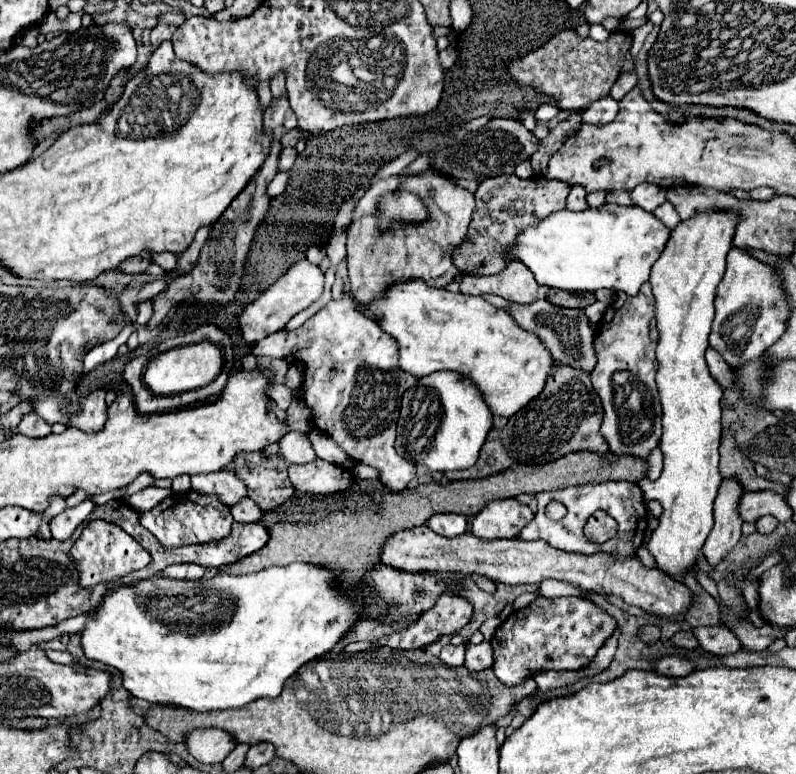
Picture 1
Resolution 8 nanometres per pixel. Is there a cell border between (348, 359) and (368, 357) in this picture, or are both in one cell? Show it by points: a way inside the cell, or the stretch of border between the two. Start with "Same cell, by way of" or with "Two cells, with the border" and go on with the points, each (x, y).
Same cell, by way of (358, 356)

